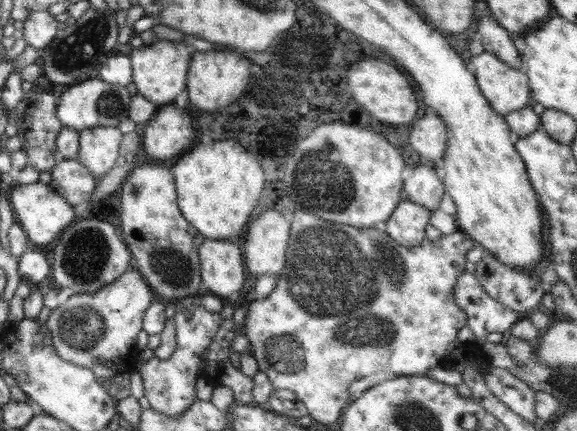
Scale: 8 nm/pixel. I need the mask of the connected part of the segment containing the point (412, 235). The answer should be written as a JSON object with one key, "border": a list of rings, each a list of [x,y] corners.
{"border":[[[406,198],[398,203],[394,209],[392,216],[386,220],[386,233],[394,240],[398,241],[403,246],[418,246],[420,242],[426,237],[424,229],[430,221],[430,211],[424,209],[422,205],[416,205]]]}

